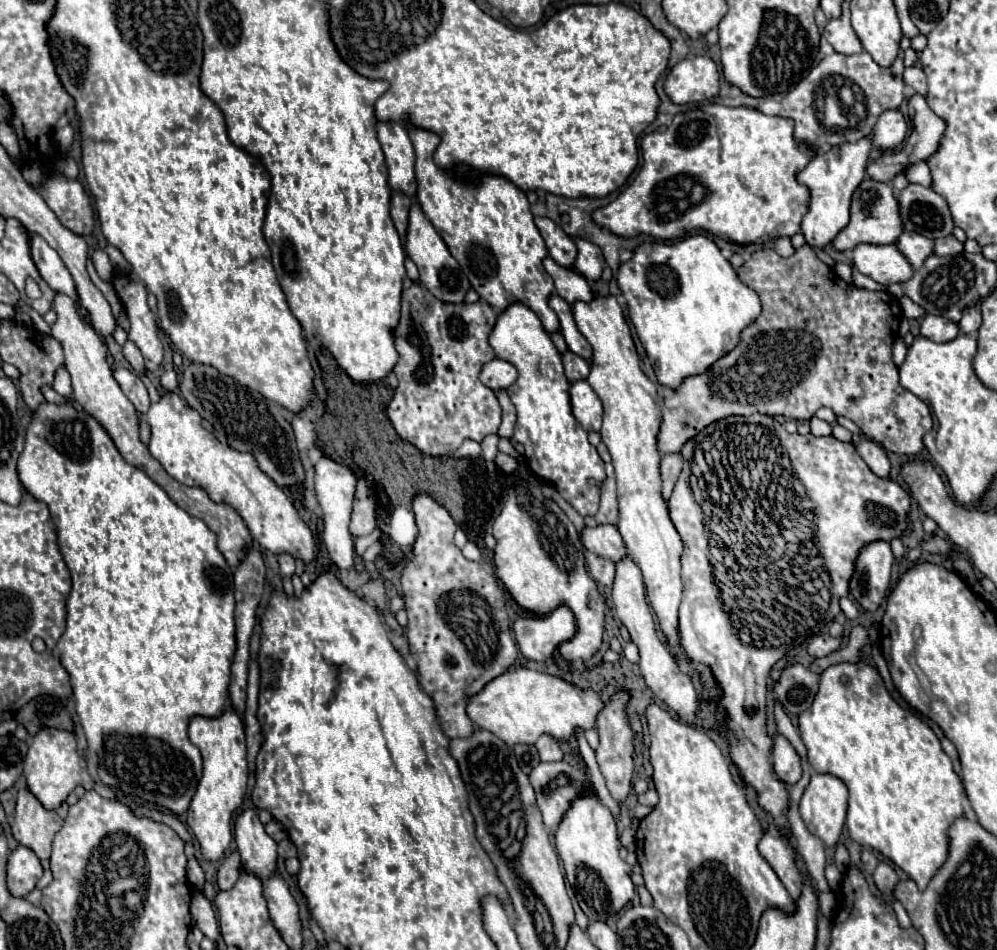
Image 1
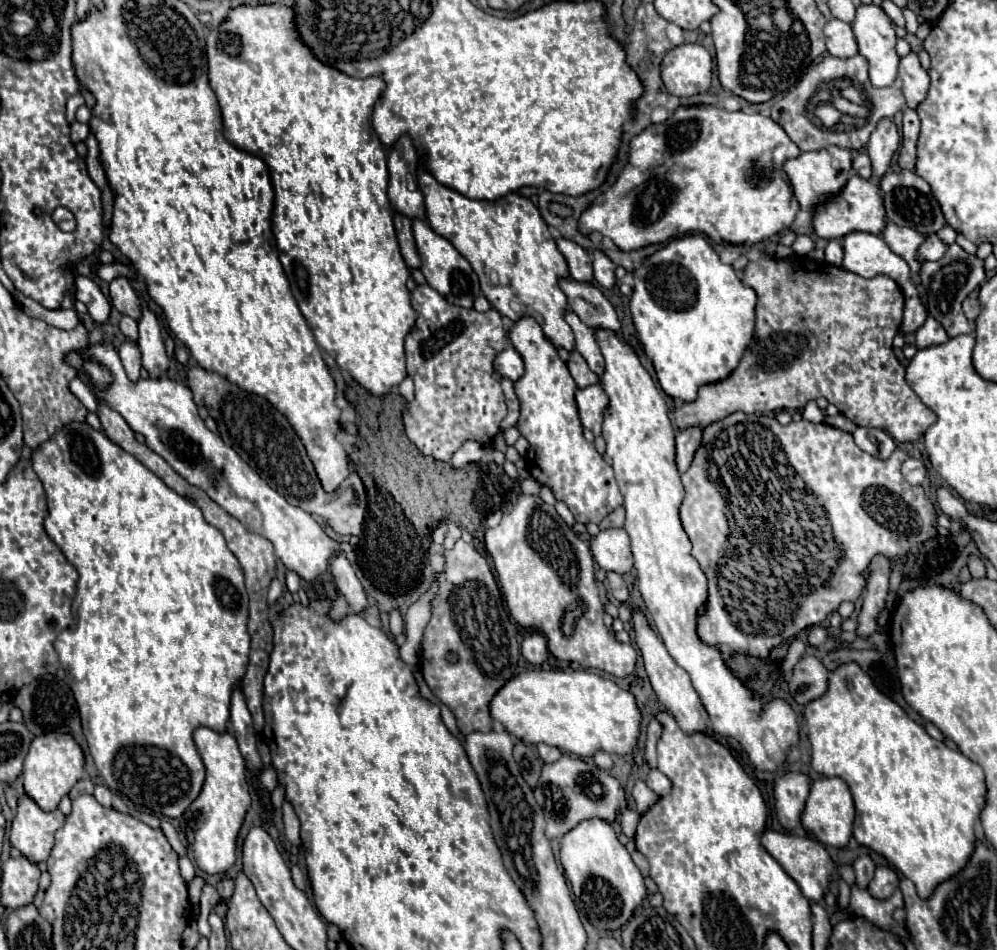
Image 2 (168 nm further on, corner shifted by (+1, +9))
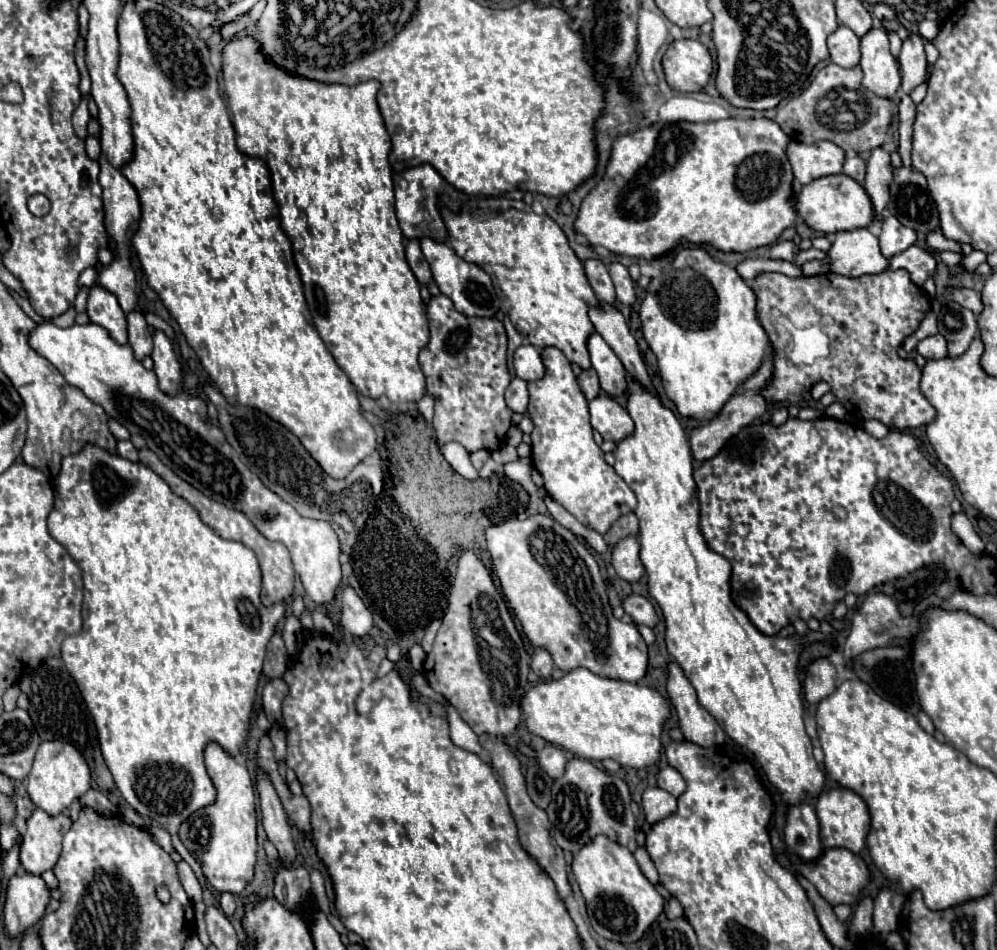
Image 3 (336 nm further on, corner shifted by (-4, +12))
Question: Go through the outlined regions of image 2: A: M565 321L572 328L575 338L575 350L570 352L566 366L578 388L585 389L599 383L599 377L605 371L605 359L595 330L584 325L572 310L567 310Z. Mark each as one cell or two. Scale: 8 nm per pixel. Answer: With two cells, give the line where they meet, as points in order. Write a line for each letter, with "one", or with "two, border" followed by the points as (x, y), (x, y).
A: two, border (574, 350), (585, 360), (587, 366), (598, 377)

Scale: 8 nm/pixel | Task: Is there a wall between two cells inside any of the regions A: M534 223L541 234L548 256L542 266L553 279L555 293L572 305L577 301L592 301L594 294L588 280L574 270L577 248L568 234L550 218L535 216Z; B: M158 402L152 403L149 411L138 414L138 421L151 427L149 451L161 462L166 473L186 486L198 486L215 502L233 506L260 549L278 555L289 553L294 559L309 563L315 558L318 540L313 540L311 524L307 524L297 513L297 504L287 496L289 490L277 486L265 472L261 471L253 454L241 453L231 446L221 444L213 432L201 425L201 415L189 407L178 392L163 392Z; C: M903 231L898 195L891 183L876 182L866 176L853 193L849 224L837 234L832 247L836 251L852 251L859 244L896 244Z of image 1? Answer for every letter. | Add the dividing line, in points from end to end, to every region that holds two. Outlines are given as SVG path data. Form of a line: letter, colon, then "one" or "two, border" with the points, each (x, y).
A: two, border (548, 256), (550, 255), (563, 266), (573, 267)
B: one
C: one

